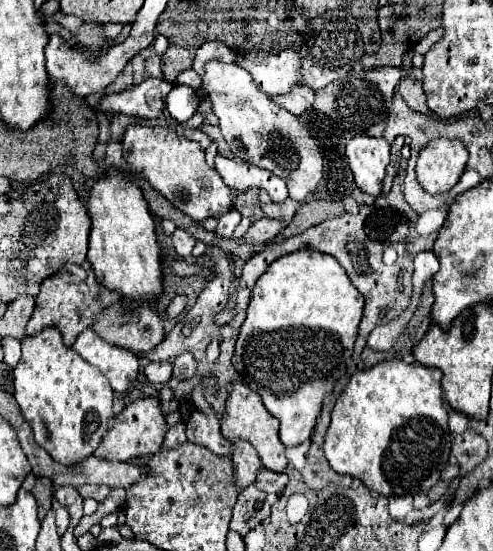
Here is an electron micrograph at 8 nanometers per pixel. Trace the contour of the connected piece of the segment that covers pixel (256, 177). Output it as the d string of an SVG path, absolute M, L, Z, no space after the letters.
M217 155L215 169L225 179L225 183L237 193L247 191L251 187L263 187L271 195L275 195L279 191L279 179L271 171L261 169L257 165L241 165L233 159Z

